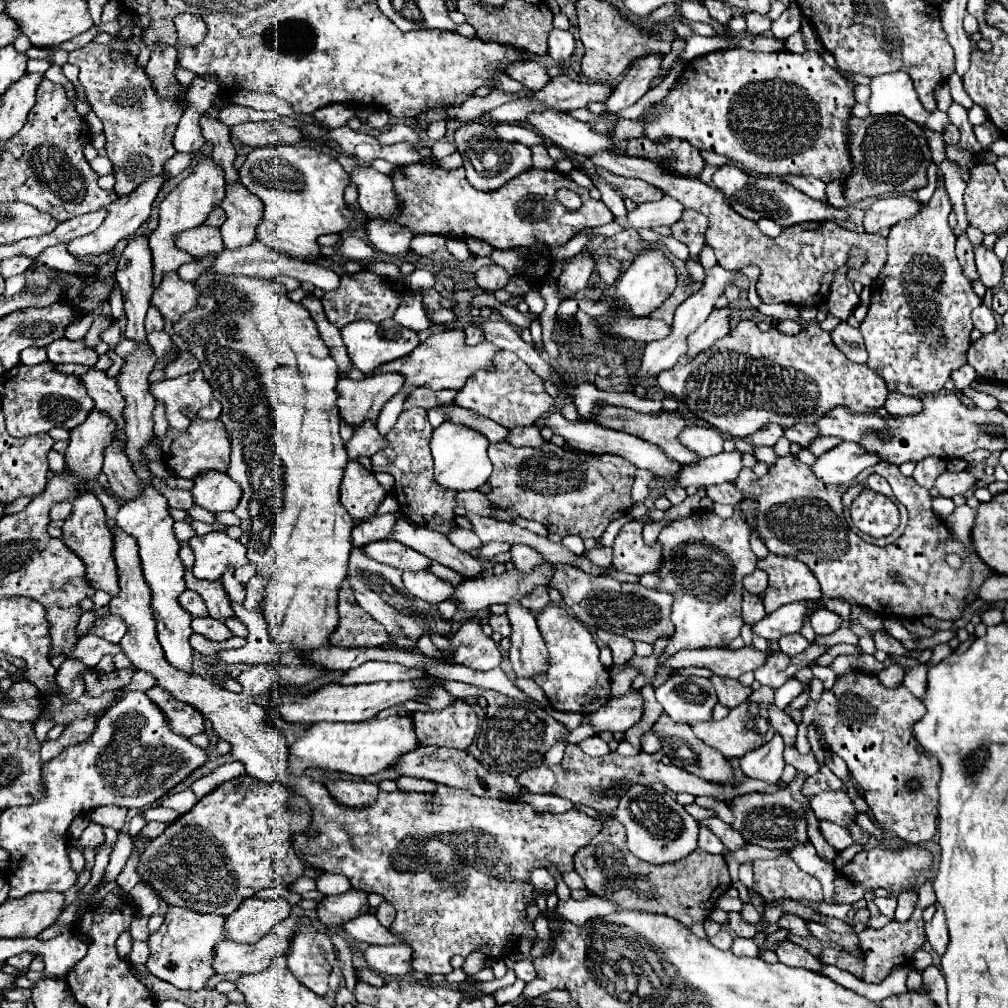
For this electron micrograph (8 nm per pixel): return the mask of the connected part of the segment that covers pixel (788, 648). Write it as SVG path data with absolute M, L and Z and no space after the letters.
M801 634L785 636L785 638L779 640L779 644L781 644L781 652L783 652L785 656L797 656L797 654L801 654L801 652L809 646L809 642L807 642Z

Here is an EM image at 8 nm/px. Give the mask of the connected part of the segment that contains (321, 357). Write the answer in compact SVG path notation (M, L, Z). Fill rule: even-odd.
M205 268L201 272L201 276L193 282L195 288L201 292L197 306L191 308L189 312L185 312L179 322L173 324L175 334L179 334L185 344L189 346L189 352L201 362L201 370L207 378L207 382L213 388L213 396L215 400L221 402L223 410L221 410L221 420L227 428L229 440L231 440L231 466L227 470L227 474L241 484L243 488L243 498L239 502L239 508L235 508L235 516L241 518L241 530L243 536L239 538L239 542L247 548L247 558L249 562L255 564L257 568L257 576L265 576L267 584L265 584L265 600L263 600L263 618L269 626L269 634L271 640L277 648L277 684L283 688L299 688L303 684L309 684L321 676L327 674L327 668L323 664L311 662L307 658L307 654L311 650L329 646L329 636L331 632L337 628L339 624L339 612L337 612L337 592L341 582L347 578L347 560L349 554L353 550L351 544L351 530L353 530L353 518L347 514L347 510L343 508L343 504L339 502L339 484L343 480L343 468L347 464L347 452L345 452L345 444L339 436L339 414L335 412L335 400L337 400L337 364L329 354L329 348L323 344L317 326L313 322L313 318L309 316L307 308L303 304L297 304L293 300L289 300L285 286L279 280L269 280L269 278L251 278L251 276L221 276L217 272L211 272L211 268ZM315 674L315 678L307 678Z

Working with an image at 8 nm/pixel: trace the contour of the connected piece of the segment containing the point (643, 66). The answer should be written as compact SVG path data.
M649 54L643 58L637 58L623 80L615 86L613 94L605 100L607 112L619 112L621 108L627 108L635 104L647 90L651 80L661 72L663 54Z

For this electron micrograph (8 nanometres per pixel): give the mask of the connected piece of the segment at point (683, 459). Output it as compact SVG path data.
M595 406L595 418L593 418L599 426L605 428L613 428L637 438L643 438L655 446L659 446L671 460L677 460L679 464L697 464L699 456L695 452L691 452L689 448L685 448L683 444L679 444L679 434L685 428L685 420L677 414L671 412L659 412L659 414L641 414L635 412L631 408L623 408L623 406Z

